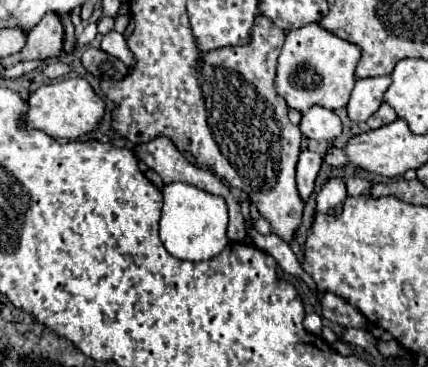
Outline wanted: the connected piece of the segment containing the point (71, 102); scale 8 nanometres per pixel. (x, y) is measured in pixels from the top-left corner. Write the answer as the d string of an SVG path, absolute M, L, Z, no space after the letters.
M66 78L54 84L40 86L30 94L26 104L28 104L28 112L20 118L20 128L42 130L52 138L66 138L66 140L76 140L96 130L104 114L104 102L84 78Z

